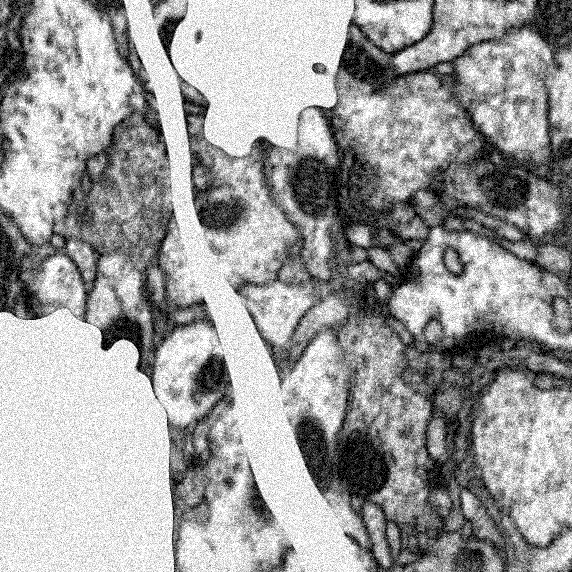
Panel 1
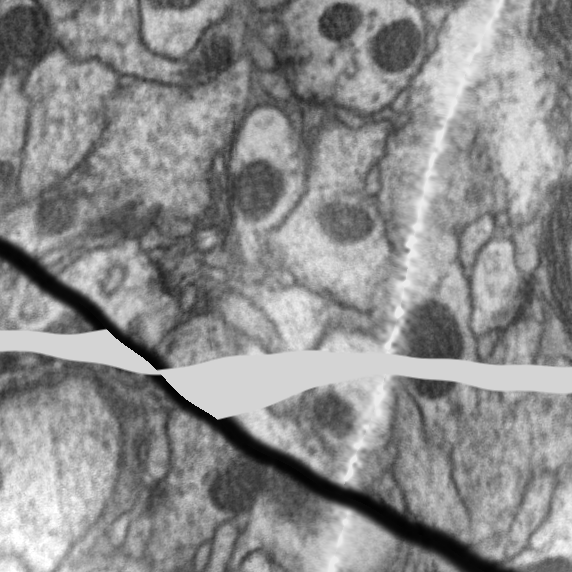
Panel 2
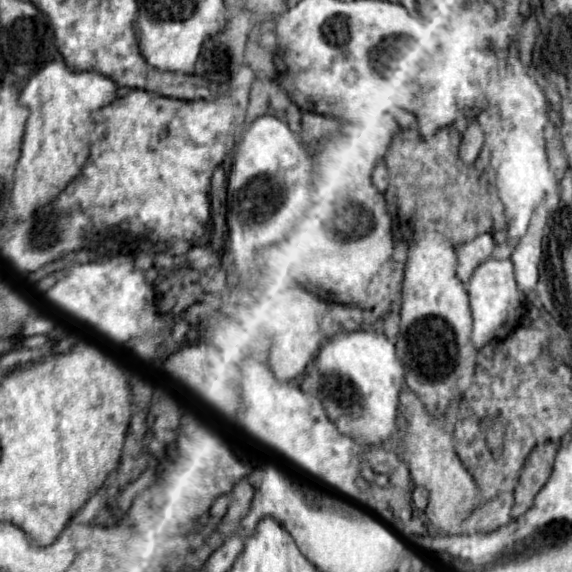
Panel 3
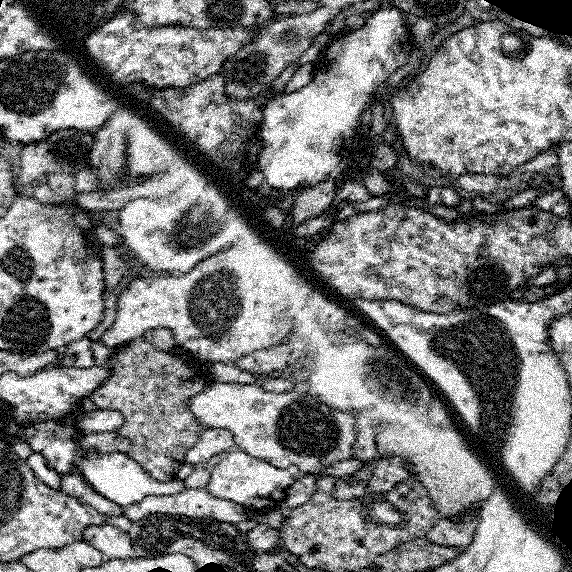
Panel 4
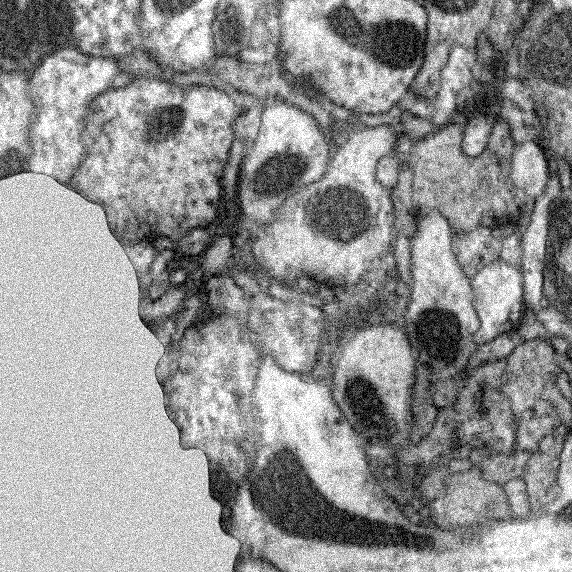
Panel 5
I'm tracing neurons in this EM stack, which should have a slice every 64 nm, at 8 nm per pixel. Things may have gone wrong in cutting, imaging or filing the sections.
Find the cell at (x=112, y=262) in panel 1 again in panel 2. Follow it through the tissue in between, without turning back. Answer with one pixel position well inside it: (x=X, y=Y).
(x=438, y=348)

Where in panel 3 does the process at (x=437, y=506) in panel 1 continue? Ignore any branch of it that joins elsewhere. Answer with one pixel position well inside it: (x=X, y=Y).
(x=140, y=510)

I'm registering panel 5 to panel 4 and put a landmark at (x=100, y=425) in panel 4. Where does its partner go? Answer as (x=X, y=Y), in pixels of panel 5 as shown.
(x=479, y=140)

